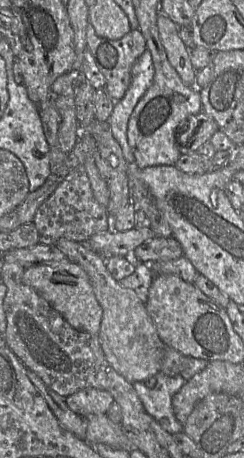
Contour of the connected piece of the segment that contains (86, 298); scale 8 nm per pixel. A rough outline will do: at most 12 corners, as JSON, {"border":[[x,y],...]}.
{"border":[[67,257],[23,266],[21,282],[96,335],[101,308]]}

